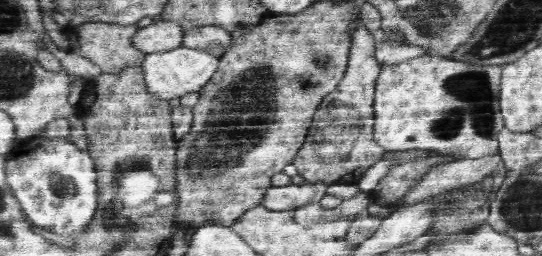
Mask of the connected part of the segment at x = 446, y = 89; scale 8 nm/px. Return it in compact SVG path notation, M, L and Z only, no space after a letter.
M428 54L384 65L375 86L373 141L386 151L415 148L468 159L495 155L499 152L499 130L504 127L499 101L502 67L466 64Z

